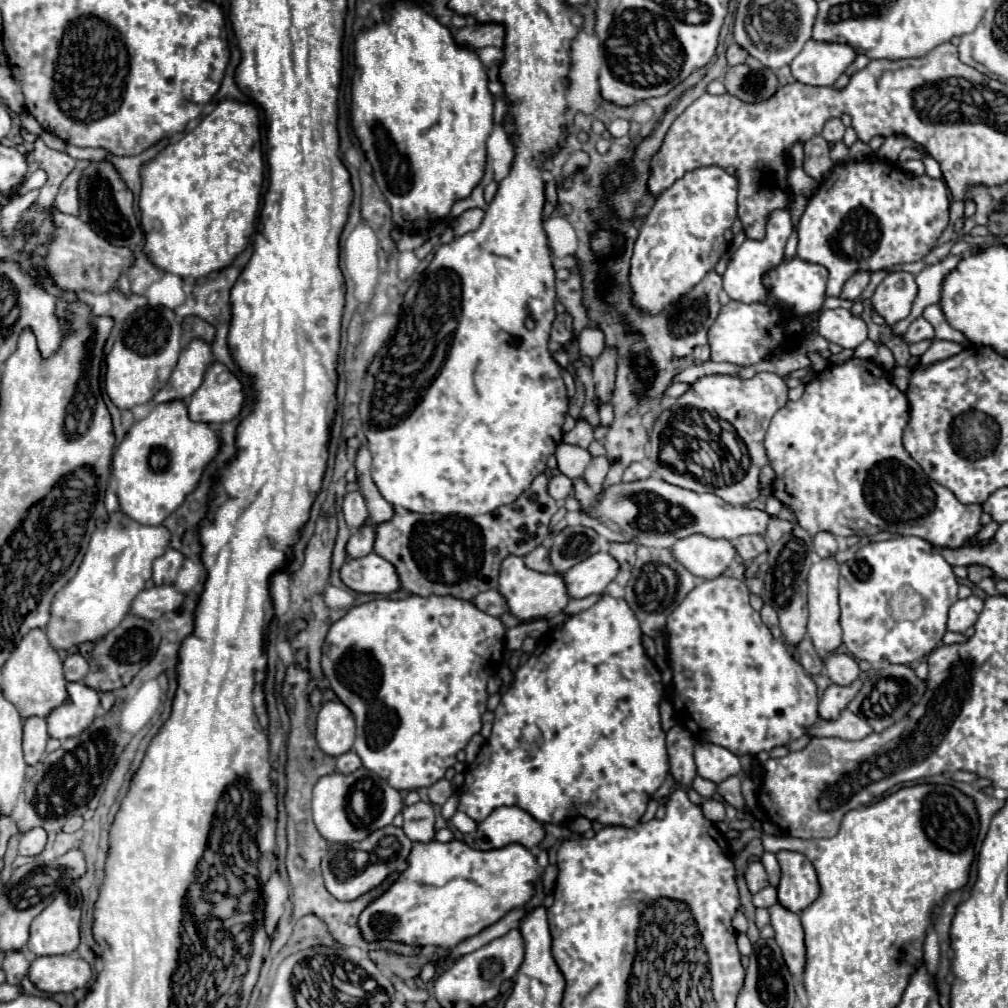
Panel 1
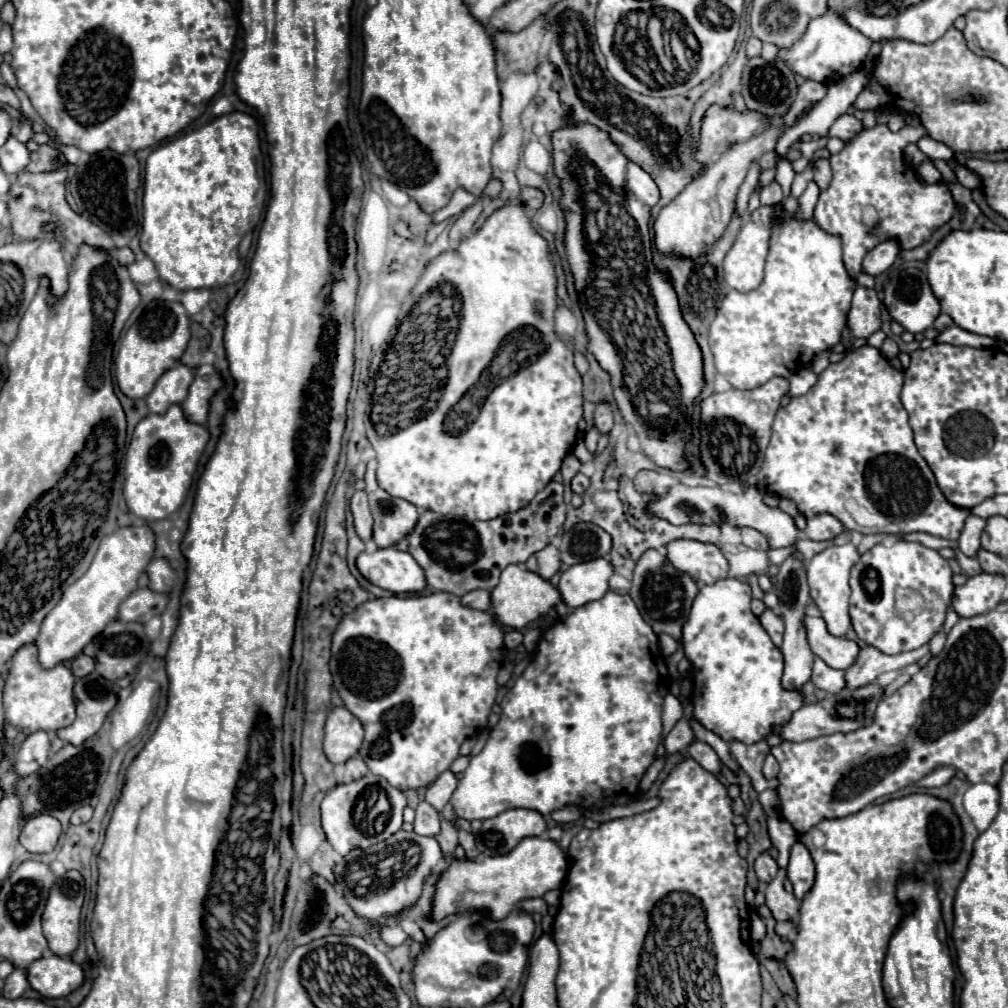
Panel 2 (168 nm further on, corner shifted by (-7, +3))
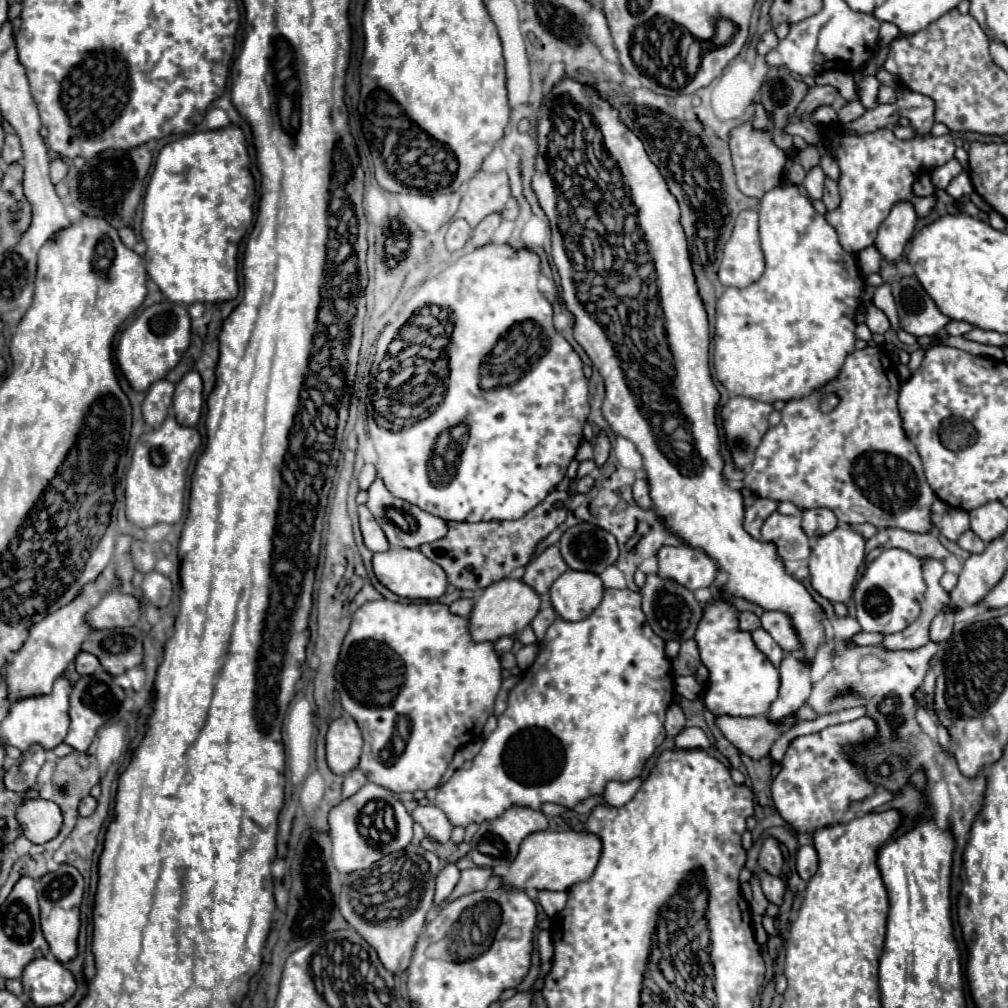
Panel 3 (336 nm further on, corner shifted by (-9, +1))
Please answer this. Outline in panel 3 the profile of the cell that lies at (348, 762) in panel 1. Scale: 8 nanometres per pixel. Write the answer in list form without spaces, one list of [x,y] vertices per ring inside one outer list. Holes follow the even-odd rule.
[[[354,768],[352,772],[348,772],[346,776],[344,776],[344,786],[342,786],[342,798],[346,800],[346,798],[350,798],[350,796],[354,796],[364,784],[366,784],[368,780],[366,780],[366,776],[362,774],[362,770],[360,768]]]

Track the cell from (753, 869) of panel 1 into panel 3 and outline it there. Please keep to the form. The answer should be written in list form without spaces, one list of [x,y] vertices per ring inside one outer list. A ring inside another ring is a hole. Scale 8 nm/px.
[[[766,838],[762,844],[762,850],[760,850],[760,856],[758,856],[758,866],[762,870],[766,870],[768,874],[778,876],[782,870],[782,864],[784,864],[784,858],[782,858],[782,850],[780,850],[778,840]]]

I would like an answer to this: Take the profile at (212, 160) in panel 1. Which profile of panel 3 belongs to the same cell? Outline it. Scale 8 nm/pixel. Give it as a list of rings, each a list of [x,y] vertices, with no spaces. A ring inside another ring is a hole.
[[[228,126],[222,130],[206,130],[206,132],[194,132],[194,134],[186,134],[170,144],[166,144],[162,148],[162,152],[158,154],[152,178],[148,182],[146,188],[146,196],[144,196],[144,218],[142,218],[142,238],[148,246],[146,254],[144,254],[144,262],[146,262],[146,272],[148,278],[154,280],[160,288],[160,292],[176,304],[194,304],[194,302],[228,302],[234,300],[238,296],[238,264],[236,264],[236,252],[238,252],[238,244],[242,240],[242,236],[246,234],[246,230],[252,226],[252,202],[254,202],[254,180],[250,174],[250,158],[248,158],[248,148],[246,148],[246,140],[244,134],[238,126]]]

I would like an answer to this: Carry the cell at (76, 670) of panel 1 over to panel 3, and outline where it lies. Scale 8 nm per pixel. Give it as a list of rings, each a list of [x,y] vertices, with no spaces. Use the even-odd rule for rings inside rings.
[[[80,652],[80,654],[76,656],[76,670],[78,670],[82,676],[94,674],[96,670],[100,670],[100,662],[98,662],[98,658],[96,658],[94,654],[90,654],[90,652]]]

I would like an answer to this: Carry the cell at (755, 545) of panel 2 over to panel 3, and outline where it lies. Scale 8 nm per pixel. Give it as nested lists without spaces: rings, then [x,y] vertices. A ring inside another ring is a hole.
[[[754,498],[754,504],[750,508],[746,508],[746,520],[744,520],[744,530],[754,536],[760,538],[760,528],[764,524],[764,520],[776,512],[778,504],[774,500],[768,498]]]

